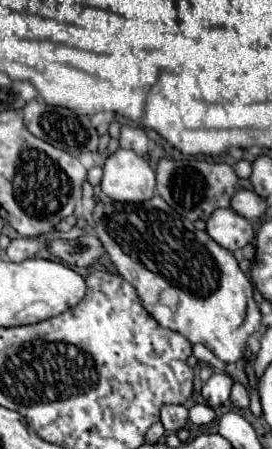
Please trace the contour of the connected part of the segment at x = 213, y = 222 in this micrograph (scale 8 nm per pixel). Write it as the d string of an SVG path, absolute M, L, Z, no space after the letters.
M217 208L207 220L207 234L229 250L243 248L255 236L251 222L239 216L233 208Z

